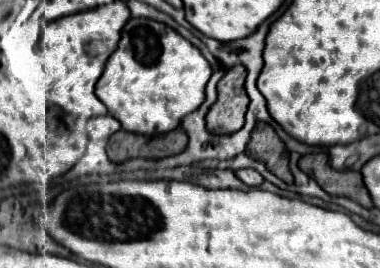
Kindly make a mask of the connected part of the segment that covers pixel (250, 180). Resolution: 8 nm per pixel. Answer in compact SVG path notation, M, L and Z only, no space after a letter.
M241 168L241 170L235 170L235 176L239 178L239 180L243 180L247 186L259 186L261 182L263 182L263 176L257 172L257 170L253 170L253 168Z

